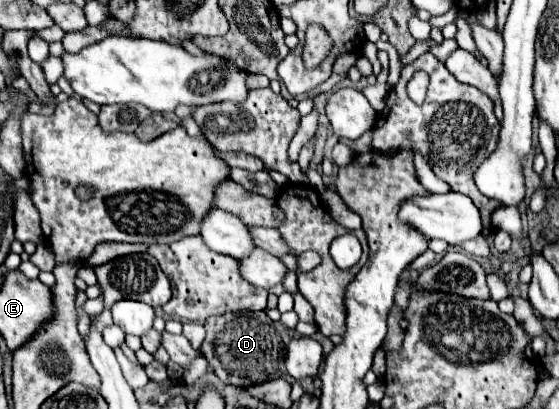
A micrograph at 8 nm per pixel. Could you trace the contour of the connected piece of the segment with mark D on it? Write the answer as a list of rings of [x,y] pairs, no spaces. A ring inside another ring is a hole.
[[[264,311],[222,315],[218,319],[208,319],[204,327],[206,339],[200,347],[200,353],[208,359],[212,371],[220,377],[220,381],[252,387],[270,379],[286,377],[284,355],[288,341],[294,337],[294,331],[286,329],[280,323],[274,323]]]

